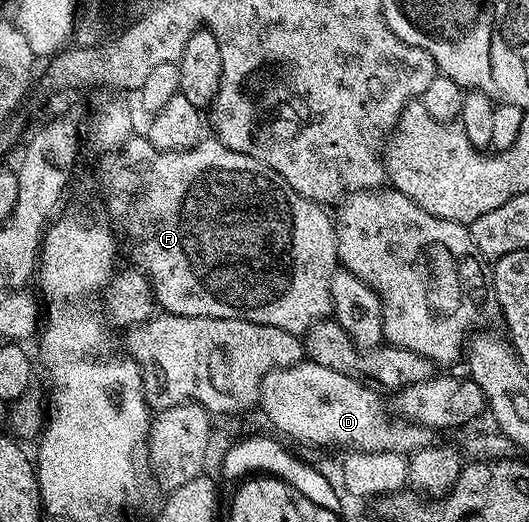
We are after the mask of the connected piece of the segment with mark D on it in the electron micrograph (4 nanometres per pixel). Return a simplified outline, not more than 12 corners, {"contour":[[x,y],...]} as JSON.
{"contour":[[301,362],[266,374],[259,407],[316,448],[413,454],[429,429],[377,389]]}

